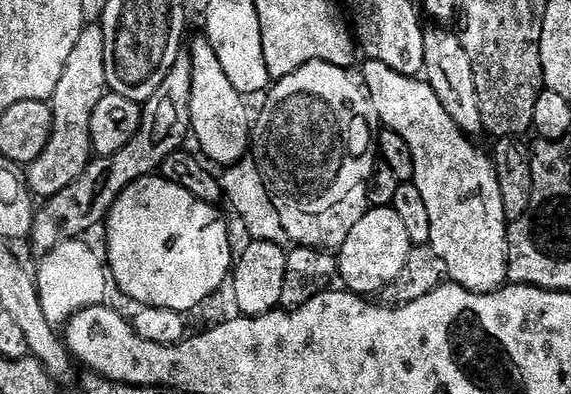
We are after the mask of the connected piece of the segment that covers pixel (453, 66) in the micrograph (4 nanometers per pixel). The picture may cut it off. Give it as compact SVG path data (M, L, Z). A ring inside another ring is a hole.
M431 28L425 30L423 44L424 81L439 96L439 104L447 108L447 116L459 124L459 128L470 136L480 135L485 129L483 116L479 108L479 92L475 92L475 71L471 69L471 59L467 57L467 48L463 48L460 37L449 28Z

